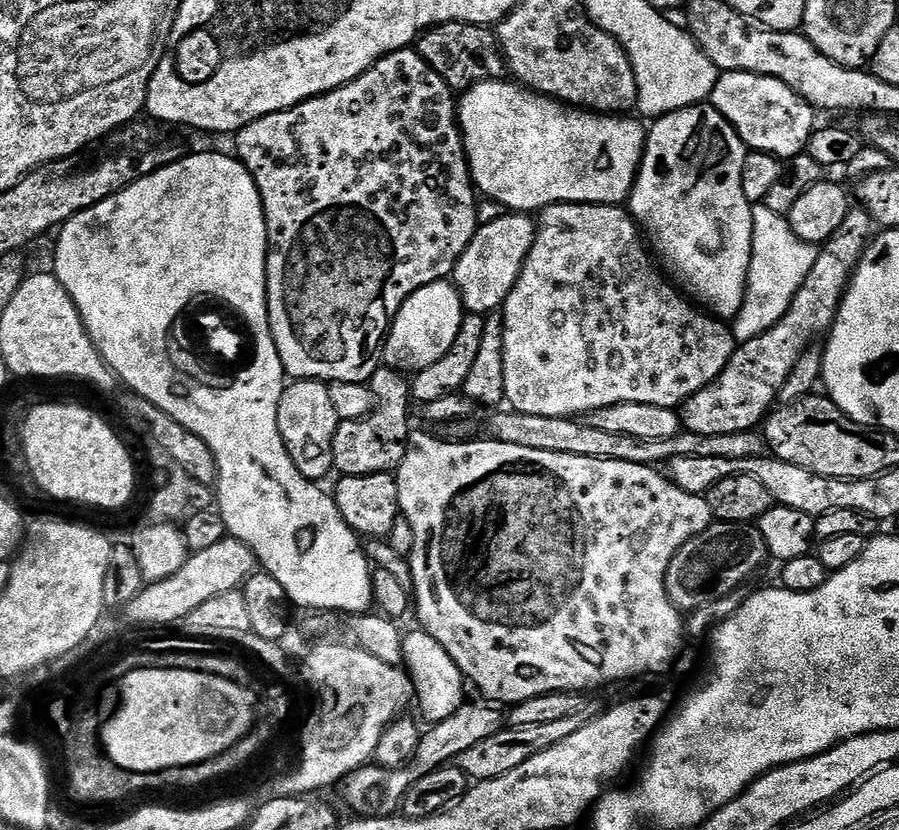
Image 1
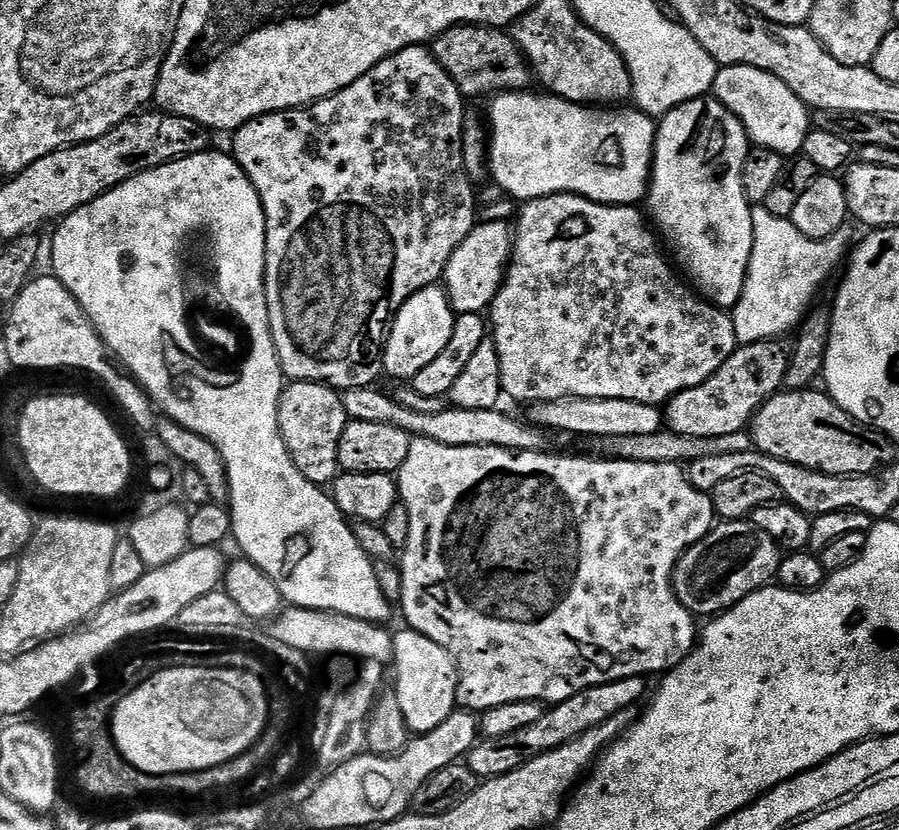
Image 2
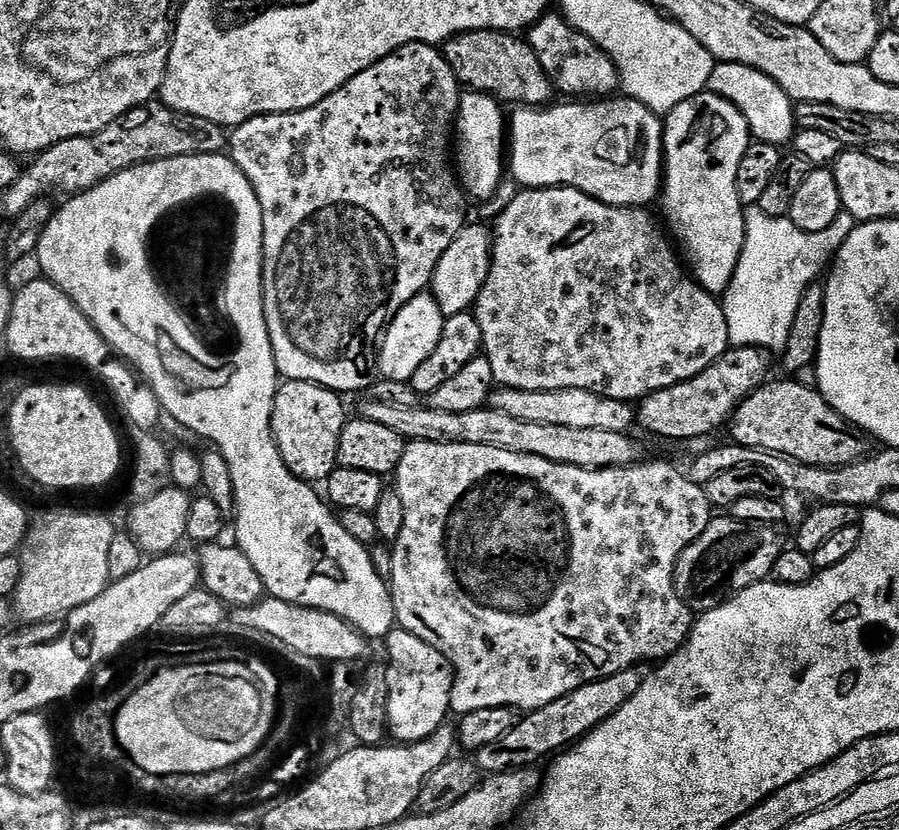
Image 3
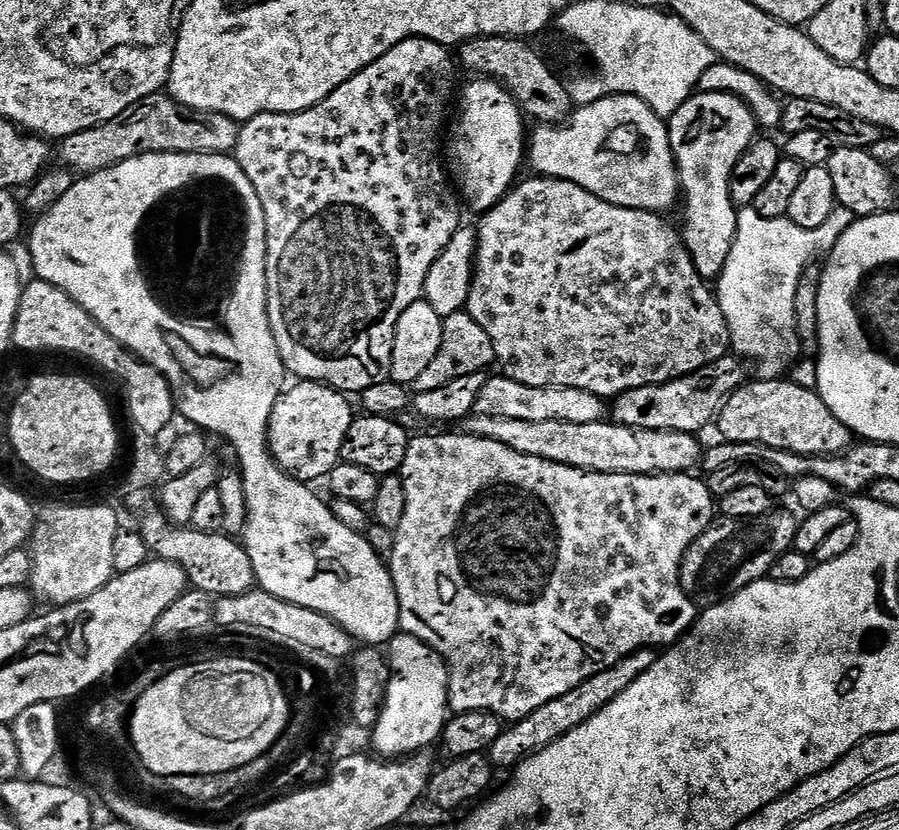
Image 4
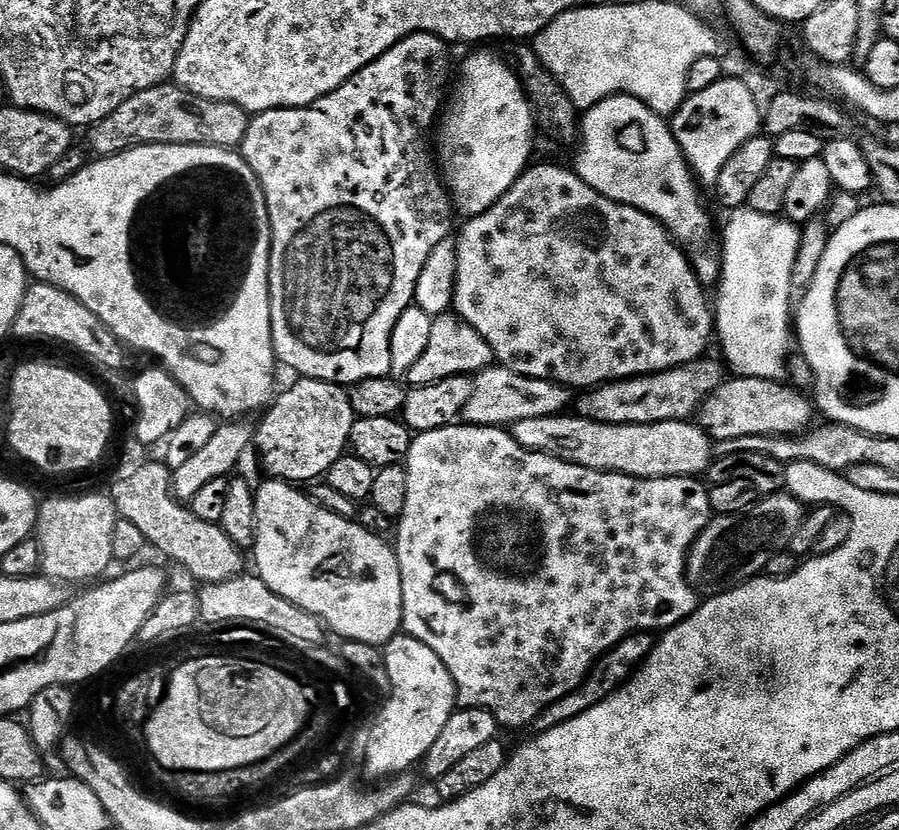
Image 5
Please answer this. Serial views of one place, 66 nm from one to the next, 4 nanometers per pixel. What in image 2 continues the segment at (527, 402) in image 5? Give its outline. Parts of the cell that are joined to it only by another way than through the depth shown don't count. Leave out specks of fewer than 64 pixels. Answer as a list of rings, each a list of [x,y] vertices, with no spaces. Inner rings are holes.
[[[567,396],[550,402],[533,404],[527,412],[529,418],[538,424],[536,426],[539,429],[550,428],[554,432],[570,432],[574,436],[601,436],[601,441],[604,442],[614,436],[630,438],[630,434],[654,434],[662,428],[662,412],[657,405],[622,398],[599,400]]]

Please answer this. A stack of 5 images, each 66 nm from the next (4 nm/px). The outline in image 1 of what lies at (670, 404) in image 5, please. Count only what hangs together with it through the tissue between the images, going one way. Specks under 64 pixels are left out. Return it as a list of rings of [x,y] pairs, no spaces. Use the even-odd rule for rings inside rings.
[[[863,206],[849,207],[836,235],[820,248],[814,270],[806,274],[806,282],[802,282],[784,317],[758,338],[743,341],[722,374],[698,390],[698,394],[684,401],[678,412],[683,431],[694,434],[738,434],[763,425],[768,413],[773,411],[782,386],[786,378],[790,378],[790,370],[794,370],[798,358],[802,358],[805,350],[819,341],[816,339],[820,335],[821,339],[831,329],[840,303],[844,300],[844,291],[852,282],[852,273],[860,265],[860,259],[873,235],[871,214]]]

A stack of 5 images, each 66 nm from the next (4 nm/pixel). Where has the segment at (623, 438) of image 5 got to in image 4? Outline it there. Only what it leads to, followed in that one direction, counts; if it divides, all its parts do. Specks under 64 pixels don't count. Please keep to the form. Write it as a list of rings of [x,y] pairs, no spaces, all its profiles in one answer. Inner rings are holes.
[[[473,414],[463,421],[463,435],[497,440],[510,450],[559,464],[606,474],[646,474],[657,472],[691,473],[701,463],[702,447],[691,432],[642,430],[615,422],[599,420],[593,424],[578,422],[518,422],[518,418],[494,418]]]

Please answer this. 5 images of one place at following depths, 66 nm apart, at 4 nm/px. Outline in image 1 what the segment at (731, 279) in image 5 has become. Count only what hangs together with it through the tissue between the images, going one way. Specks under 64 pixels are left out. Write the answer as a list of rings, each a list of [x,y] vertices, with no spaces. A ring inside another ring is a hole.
[[[763,202],[752,205],[752,257],[748,271],[748,289],[742,302],[742,310],[731,321],[732,335],[743,342],[758,338],[770,330],[786,314],[794,302],[806,274],[814,270],[820,248],[807,244],[788,225],[787,216],[774,214]]]

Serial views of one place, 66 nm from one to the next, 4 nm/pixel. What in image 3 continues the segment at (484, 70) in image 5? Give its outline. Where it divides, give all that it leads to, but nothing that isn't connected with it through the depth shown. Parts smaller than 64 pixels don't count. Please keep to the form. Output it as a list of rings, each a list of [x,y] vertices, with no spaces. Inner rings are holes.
[[[465,91],[460,98],[460,111],[454,125],[454,168],[458,173],[460,187],[469,197],[488,200],[500,188],[500,179],[506,176],[506,112],[501,101],[485,92]]]

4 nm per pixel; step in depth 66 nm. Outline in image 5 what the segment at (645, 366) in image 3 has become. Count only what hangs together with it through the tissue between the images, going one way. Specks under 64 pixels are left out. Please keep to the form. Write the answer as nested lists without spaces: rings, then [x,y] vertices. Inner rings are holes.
[[[536,164],[524,171],[514,182],[514,186],[497,204],[489,210],[483,212],[480,216],[473,216],[467,221],[468,224],[460,232],[460,241],[455,241],[454,251],[456,253],[456,287],[454,289],[454,312],[455,315],[461,316],[470,326],[474,326],[474,330],[478,330],[478,334],[482,334],[482,338],[486,338],[486,342],[493,350],[495,359],[499,361],[503,367],[514,370],[514,374],[522,374],[526,378],[534,378],[535,380],[551,380],[557,384],[563,384],[569,389],[584,388],[583,390],[591,390],[601,384],[611,384],[615,380],[631,380],[633,376],[651,376],[654,372],[665,372],[671,368],[682,368],[685,364],[692,364],[695,360],[701,359],[705,355],[704,352],[711,344],[714,344],[714,308],[708,304],[708,296],[705,285],[701,284],[700,279],[696,276],[696,270],[692,267],[689,253],[674,239],[671,232],[664,225],[658,223],[654,217],[646,215],[642,210],[631,208],[625,204],[618,204],[615,200],[606,198],[602,194],[598,194],[598,190],[594,190],[580,176],[576,175],[571,167],[559,168],[556,164]]]

